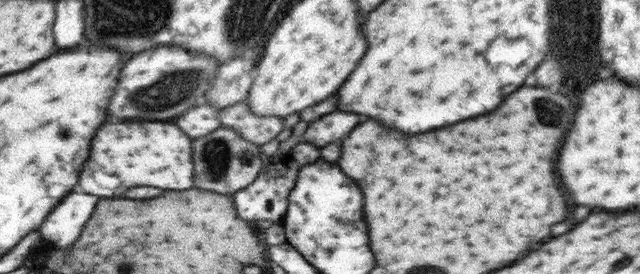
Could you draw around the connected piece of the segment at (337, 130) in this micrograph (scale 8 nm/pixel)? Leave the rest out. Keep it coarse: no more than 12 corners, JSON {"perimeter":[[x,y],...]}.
{"perimeter":[[332,112],[309,124],[302,141],[320,148],[350,134],[360,116]]}

